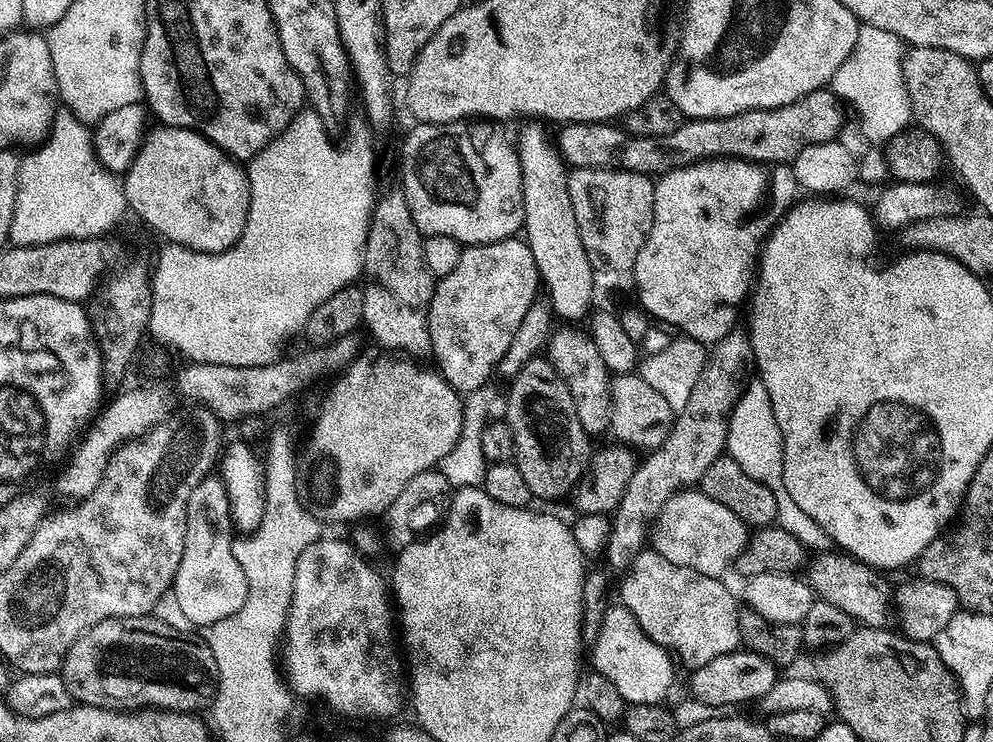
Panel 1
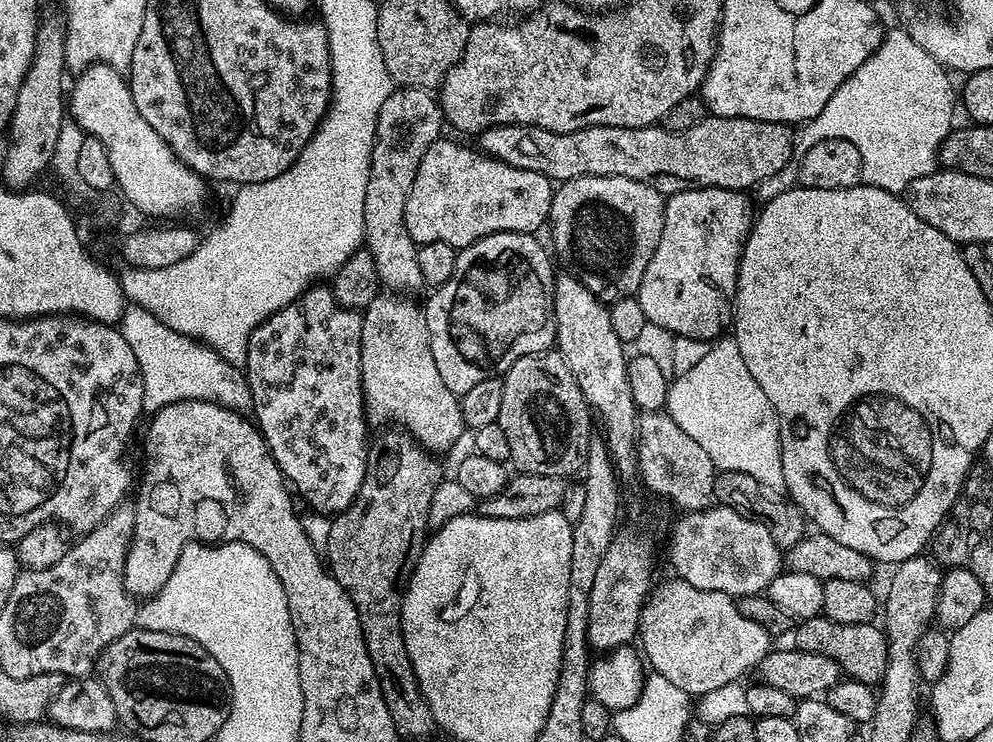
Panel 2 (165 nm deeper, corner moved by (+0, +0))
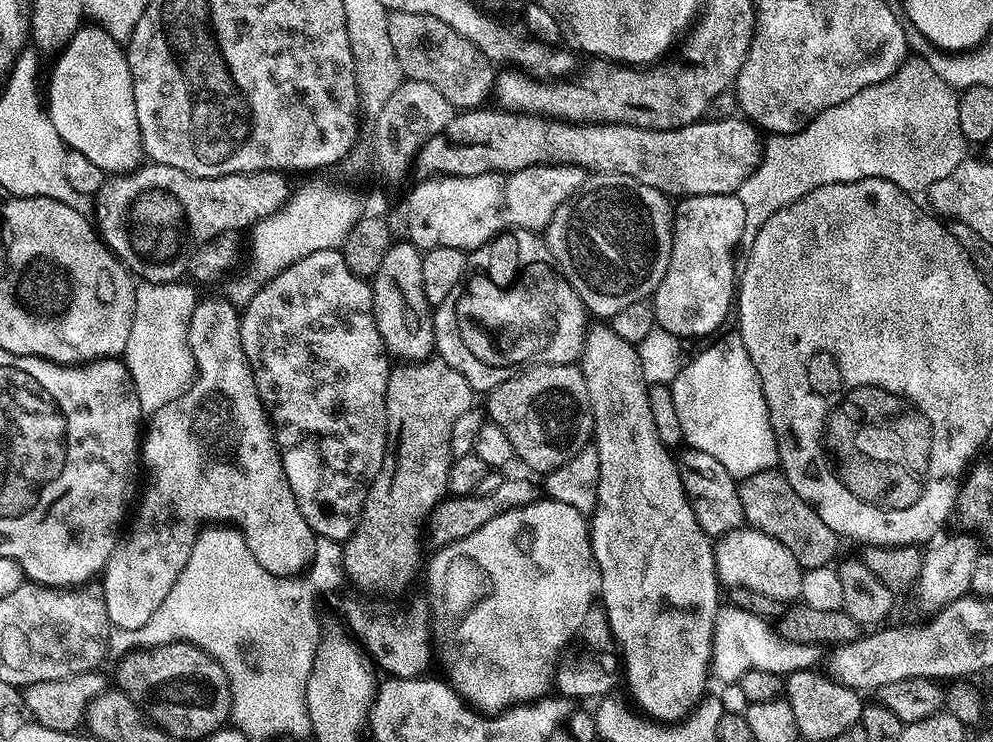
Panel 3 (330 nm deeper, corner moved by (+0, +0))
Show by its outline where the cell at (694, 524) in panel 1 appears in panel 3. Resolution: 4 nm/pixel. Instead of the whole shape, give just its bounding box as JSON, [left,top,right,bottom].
[713,526,803,602]

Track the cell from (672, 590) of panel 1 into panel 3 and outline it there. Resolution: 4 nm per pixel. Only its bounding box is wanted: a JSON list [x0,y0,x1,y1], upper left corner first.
[710,607,822,685]

